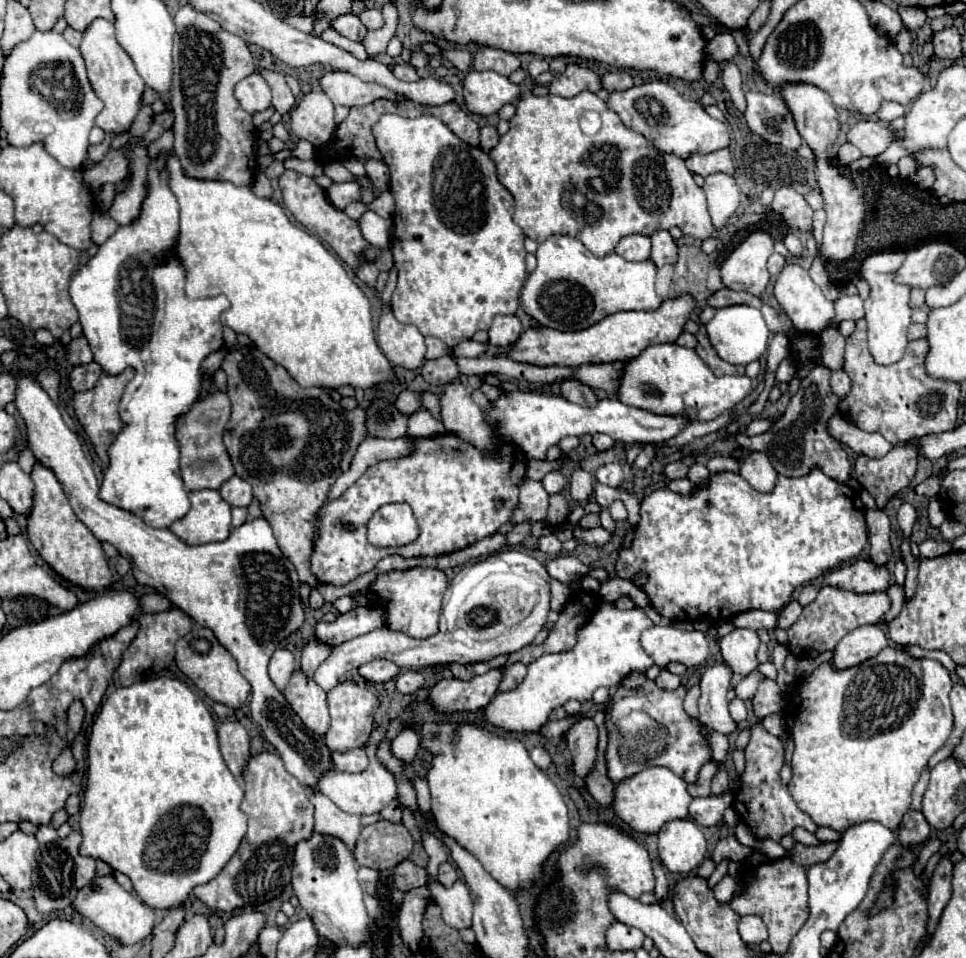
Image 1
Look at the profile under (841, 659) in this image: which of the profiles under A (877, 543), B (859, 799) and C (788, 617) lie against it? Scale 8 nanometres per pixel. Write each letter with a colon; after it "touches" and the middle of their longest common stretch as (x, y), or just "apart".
A: apart
B: touches (854, 665)
C: apart

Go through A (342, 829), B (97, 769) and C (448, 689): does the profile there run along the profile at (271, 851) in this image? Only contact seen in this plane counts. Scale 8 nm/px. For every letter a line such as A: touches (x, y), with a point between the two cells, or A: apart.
A: touches (313, 812)
B: touches (243, 813)
C: apart

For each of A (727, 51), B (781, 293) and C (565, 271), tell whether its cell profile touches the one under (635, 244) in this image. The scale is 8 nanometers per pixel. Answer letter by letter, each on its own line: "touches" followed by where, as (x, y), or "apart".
A: apart
B: apart
C: touches (630, 259)

